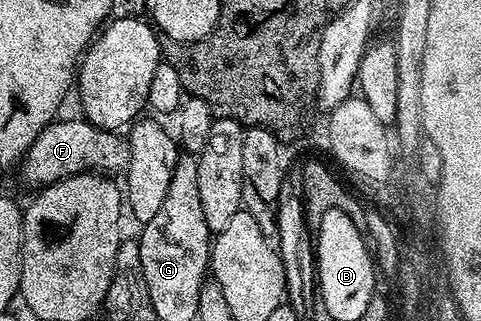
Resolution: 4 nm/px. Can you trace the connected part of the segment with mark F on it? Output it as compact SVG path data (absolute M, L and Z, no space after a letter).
M57 118L44 127L38 138L34 138L27 154L24 155L22 169L24 168L24 176L30 183L43 186L77 176L80 172L95 170L100 174L123 173L128 167L129 158L127 139L119 131L101 130L83 118Z

